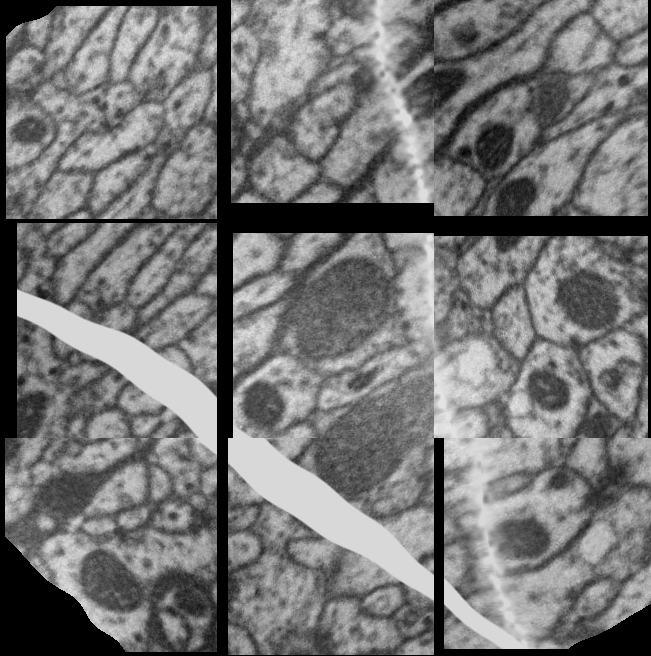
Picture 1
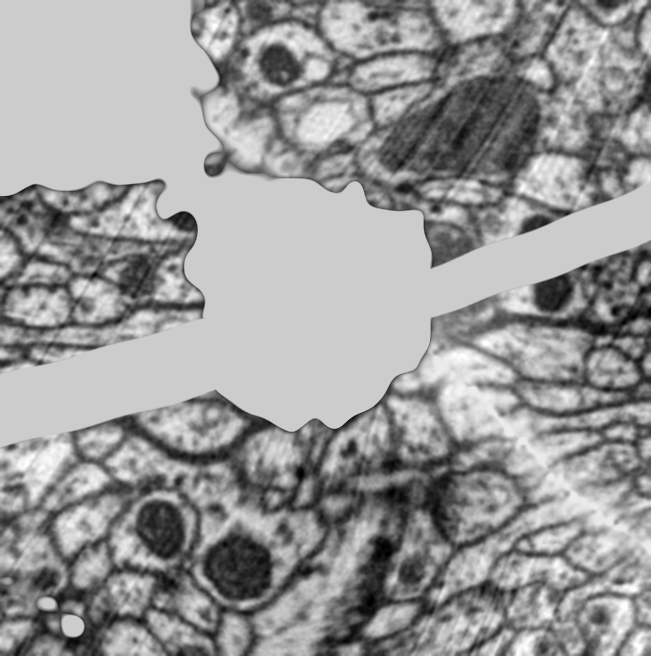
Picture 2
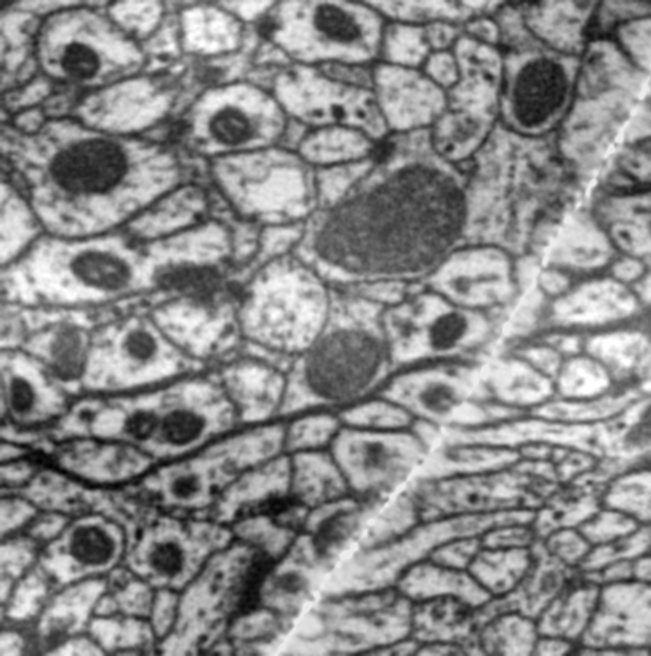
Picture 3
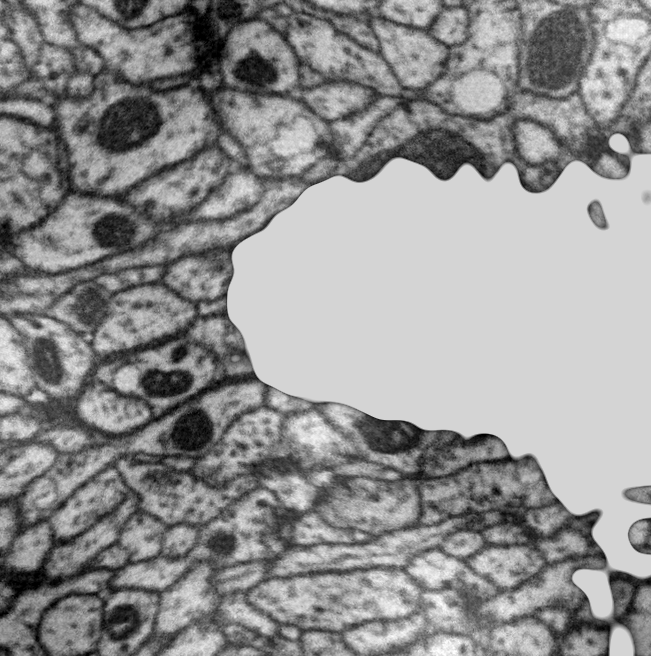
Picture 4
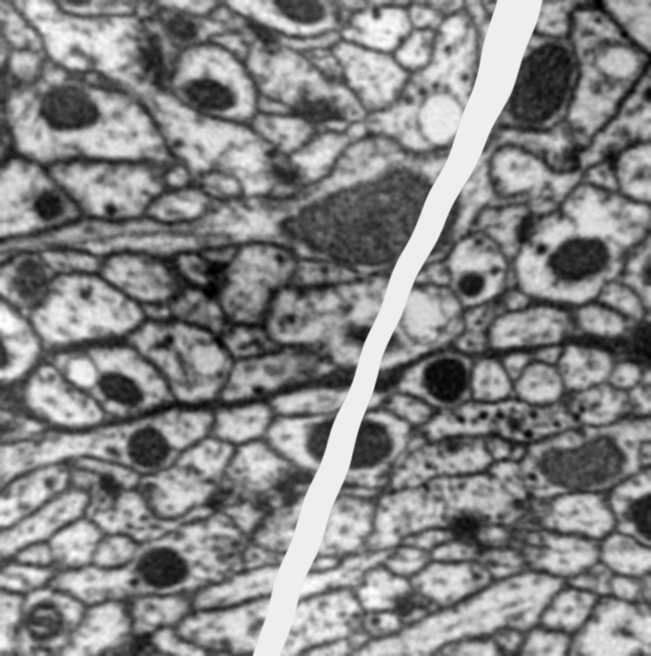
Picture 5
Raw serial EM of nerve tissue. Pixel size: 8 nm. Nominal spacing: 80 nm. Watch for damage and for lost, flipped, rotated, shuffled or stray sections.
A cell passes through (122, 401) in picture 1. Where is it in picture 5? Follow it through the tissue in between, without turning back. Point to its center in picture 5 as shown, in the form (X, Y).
(490, 381)

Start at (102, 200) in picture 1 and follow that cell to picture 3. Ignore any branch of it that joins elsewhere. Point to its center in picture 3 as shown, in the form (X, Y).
(457, 555)

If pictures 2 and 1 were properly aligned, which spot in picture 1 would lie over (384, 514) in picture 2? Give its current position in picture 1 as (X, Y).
(282, 81)

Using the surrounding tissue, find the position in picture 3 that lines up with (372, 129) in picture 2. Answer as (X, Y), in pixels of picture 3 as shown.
(319, 208)

